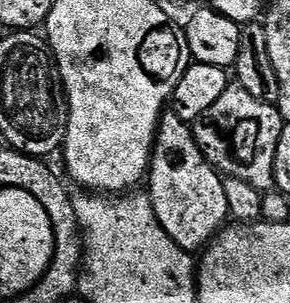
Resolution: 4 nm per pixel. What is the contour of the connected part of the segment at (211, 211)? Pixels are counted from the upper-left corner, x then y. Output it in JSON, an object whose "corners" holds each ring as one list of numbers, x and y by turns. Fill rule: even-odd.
{"corners":[[172,108,166,109,157,126,157,143,153,145,153,160,147,175,148,186,147,194,155,208,155,216,179,248,190,252,204,251,230,221,222,175,205,159,192,125,184,122]]}

